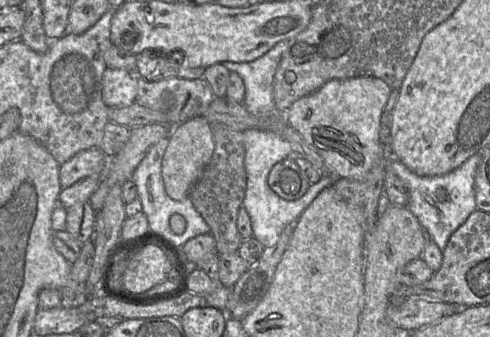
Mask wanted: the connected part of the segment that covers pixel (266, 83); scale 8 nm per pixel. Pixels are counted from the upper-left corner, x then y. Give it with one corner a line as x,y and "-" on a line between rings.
288,40
275,44
267,53
252,62
222,62
230,72
236,72
245,85
243,106
255,116
283,113
275,105
273,81
277,67
287,49

